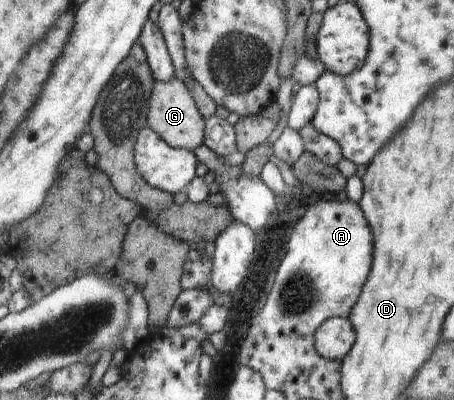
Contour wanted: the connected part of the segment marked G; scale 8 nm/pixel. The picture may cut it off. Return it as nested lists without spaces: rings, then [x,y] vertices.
[[[175,77],[166,80],[166,82],[154,82],[146,123],[172,148],[194,151],[203,145],[205,139],[206,120],[200,114],[200,110],[198,110],[194,98],[188,92],[188,88],[182,83],[182,80]]]

